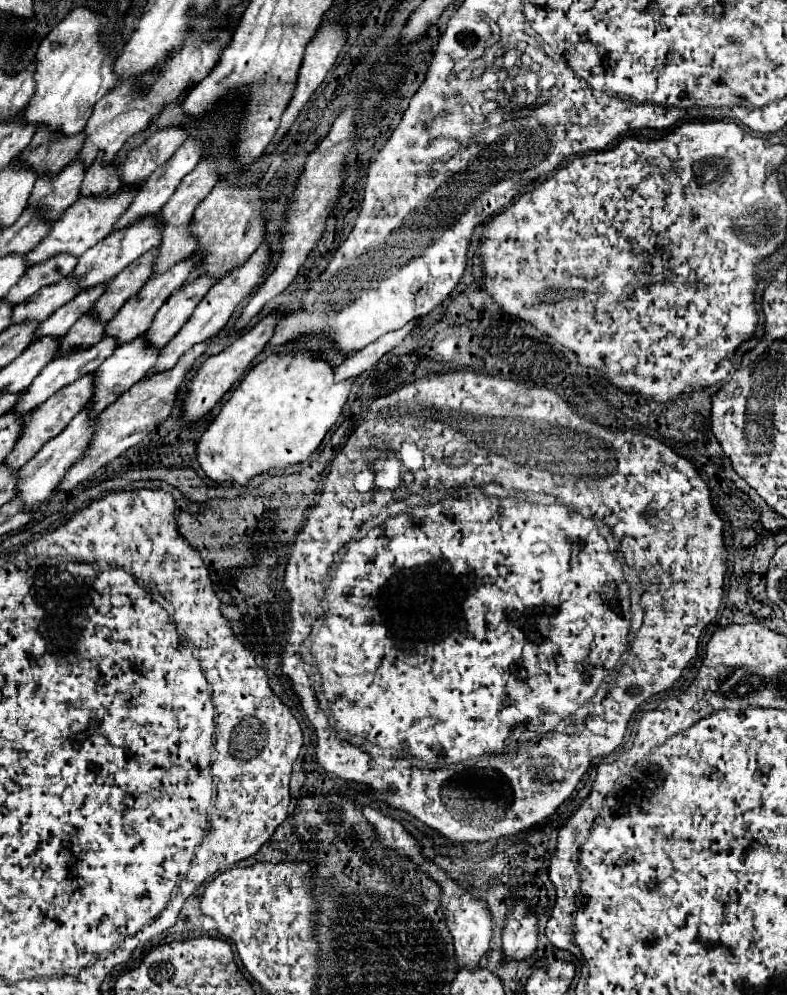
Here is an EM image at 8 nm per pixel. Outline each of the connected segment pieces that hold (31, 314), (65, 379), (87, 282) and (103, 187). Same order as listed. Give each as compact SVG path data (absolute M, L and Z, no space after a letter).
M71 276L63 278L63 282L55 286L45 286L39 290L39 294L33 294L27 302L13 308L13 324L21 322L37 322L41 324L47 320L59 306L67 304L71 298L75 298L75 282L71 282Z
M103 338L101 342L97 342L95 346L91 346L91 350L79 350L79 354L71 354L71 358L55 358L55 360L51 360L41 372L39 372L39 376L35 378L35 382L19 396L19 400L13 404L13 412L15 414L29 414L31 410L35 410L41 402L45 402L51 394L55 394L57 390L61 390L61 388L65 388L65 386L69 386L69 384L73 384L75 380L79 380L81 376L87 376L87 374L91 374L91 372L95 372L97 370L97 366L107 358L107 356L111 356L113 352L115 352L115 342L113 342L113 338Z
M139 222L139 226L131 226L131 230L119 230L119 232L109 234L107 238L103 238L99 244L95 244L91 250L87 250L79 258L79 262L73 270L73 276L77 278L77 292L89 290L99 284L107 284L125 266L129 266L133 260L137 260L139 256L143 256L145 252L149 252L157 246L159 246L159 234L155 234L155 230L151 230L151 222Z
M115 164L111 166L91 166L85 172L85 180L81 184L81 196L109 196L119 190L119 170Z

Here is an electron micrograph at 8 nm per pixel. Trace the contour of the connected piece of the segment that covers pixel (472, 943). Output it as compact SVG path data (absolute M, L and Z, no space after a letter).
M451 878L443 890L443 898L439 900L441 904L441 912L445 918L445 924L453 936L453 946L455 946L455 962L457 968L455 970L475 970L479 966L479 960L483 958L483 954L489 950L489 942L491 942L491 916L487 914L483 902L479 902L477 898L473 898L471 890L463 890L459 888Z

